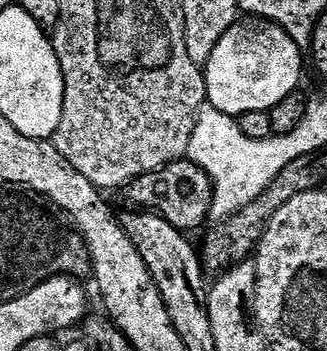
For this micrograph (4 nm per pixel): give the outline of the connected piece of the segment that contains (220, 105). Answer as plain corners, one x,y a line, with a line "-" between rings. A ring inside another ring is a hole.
241,19
219,39
211,59
203,66
208,104
234,119
247,111
268,113
287,95
298,92
303,49
274,21

